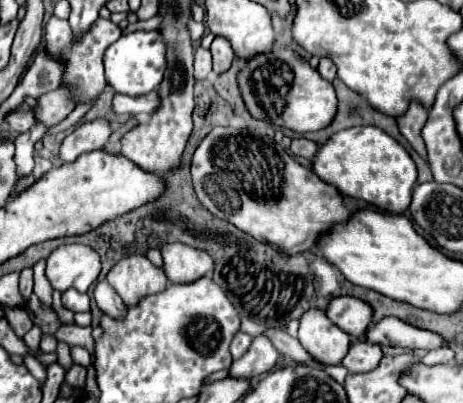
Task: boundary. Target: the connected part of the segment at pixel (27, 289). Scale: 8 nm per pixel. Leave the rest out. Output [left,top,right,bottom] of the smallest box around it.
[20,269,32,301]

